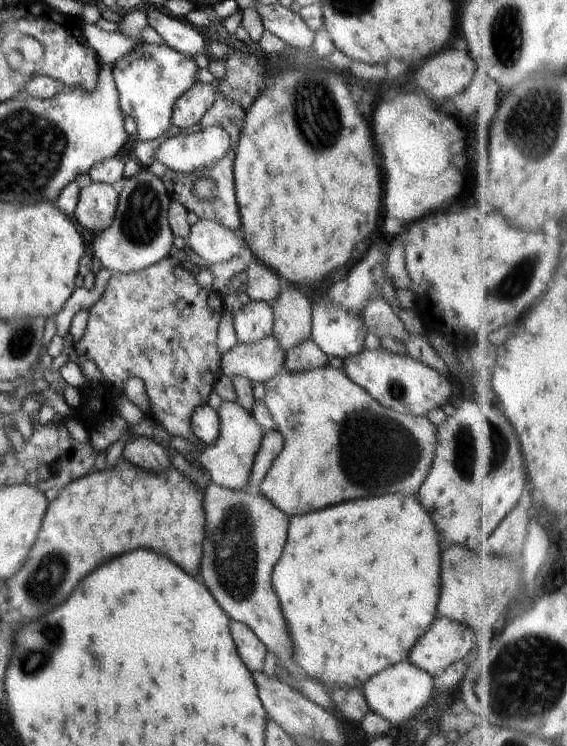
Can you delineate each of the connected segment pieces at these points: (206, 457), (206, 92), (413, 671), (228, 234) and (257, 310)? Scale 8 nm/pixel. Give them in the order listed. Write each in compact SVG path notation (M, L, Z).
M223 400L216 410L220 419L220 436L214 444L207 447L200 454L198 464L208 472L212 483L218 484L228 490L243 490L248 488L248 476L254 466L254 458L262 439L264 428L258 424L252 411L242 408L236 401Z
M195 82L192 88L188 88L172 107L171 124L180 132L191 131L192 127L202 120L202 117L212 108L216 102L215 82Z
M406 660L374 674L364 682L361 691L370 711L380 715L392 726L397 726L408 722L418 710L424 708L434 695L435 688L433 677Z
M198 219L191 226L187 240L189 247L206 264L224 263L230 258L238 258L247 250L243 238L238 238L235 232L210 219Z
M251 300L232 313L238 343L254 344L272 334L273 308L266 302Z

